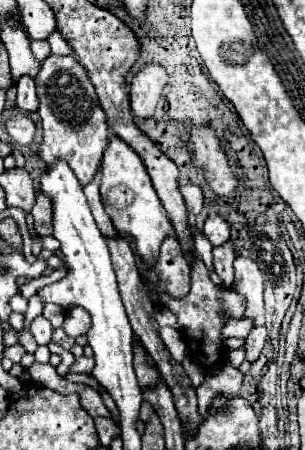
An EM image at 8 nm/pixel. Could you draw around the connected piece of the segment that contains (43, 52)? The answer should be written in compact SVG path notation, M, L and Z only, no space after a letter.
M34 40L32 42L32 52L40 62L44 62L50 56L50 44L46 40Z

